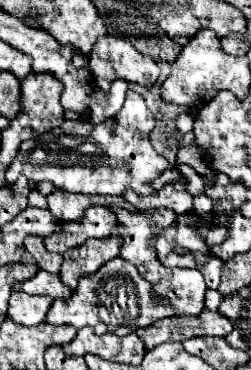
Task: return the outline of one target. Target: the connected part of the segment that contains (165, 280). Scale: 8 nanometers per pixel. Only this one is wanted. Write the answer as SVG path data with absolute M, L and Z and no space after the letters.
M113 209L119 217L119 235L123 239L121 245L121 257L129 263L133 263L137 267L137 271L141 273L141 277L145 277L145 281L149 281L153 285L153 293L157 293L157 297L161 297L161 301L169 301L173 305L173 309L177 309L177 315L197 315L205 309L205 279L197 269L167 269L161 265L159 257L157 257L157 249L155 249L155 241L157 237L169 227L173 225L175 217L171 209L151 209L145 213L129 213L125 209Z

